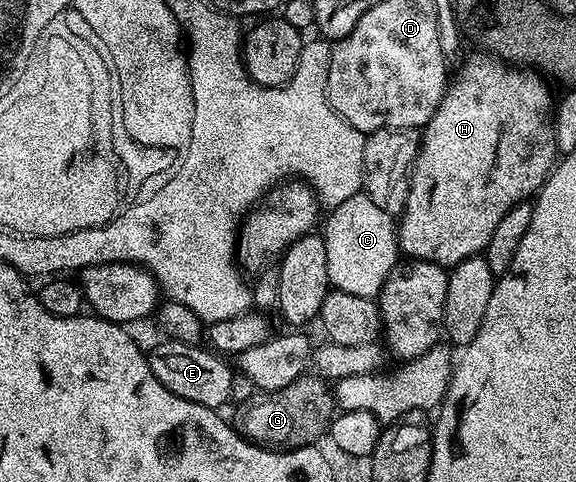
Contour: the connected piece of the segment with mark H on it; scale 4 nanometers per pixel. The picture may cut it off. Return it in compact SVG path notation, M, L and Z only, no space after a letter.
M493 55L480 56L484 57L474 57L463 67L462 74L455 83L453 80L453 83L447 88L446 94L442 96L442 102L436 115L432 115L432 119L421 130L418 158L414 160L414 167L410 174L406 210L400 214L400 220L397 222L398 247L407 258L436 263L443 267L453 267L459 265L464 259L479 256L488 247L488 239L492 239L492 231L496 231L496 223L500 223L500 219L504 219L504 215L508 215L508 211L512 211L512 207L529 202L541 189L542 184L550 178L550 172L554 170L554 166L559 160L560 154L554 138L554 118L552 116L556 101L553 96L550 98L550 89L546 86L547 78L526 67L511 67L505 60Z

